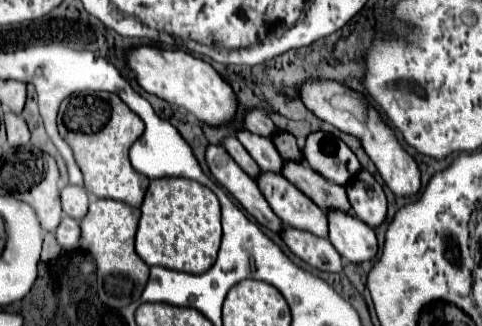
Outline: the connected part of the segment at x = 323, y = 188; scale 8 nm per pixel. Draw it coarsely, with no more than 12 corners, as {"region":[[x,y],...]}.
{"region":[[303,161],[281,175],[323,211],[349,211],[345,187],[325,181]]}

